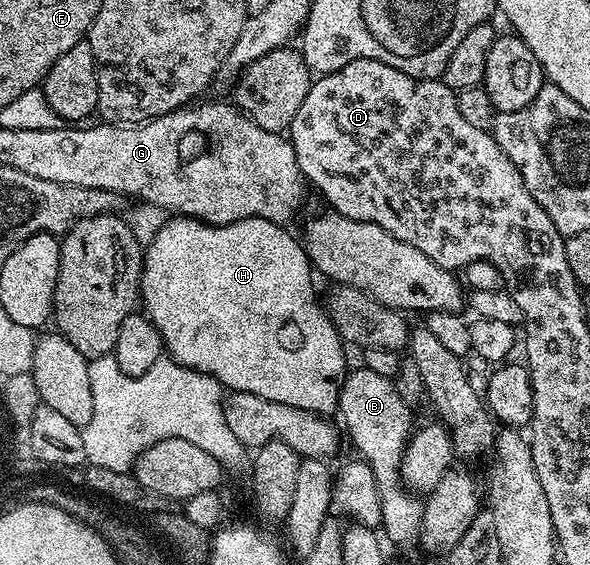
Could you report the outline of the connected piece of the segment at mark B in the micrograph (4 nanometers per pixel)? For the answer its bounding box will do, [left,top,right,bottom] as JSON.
[338,366,424,544]

